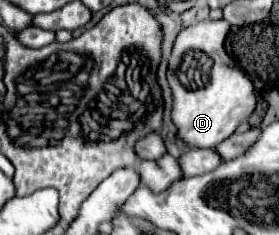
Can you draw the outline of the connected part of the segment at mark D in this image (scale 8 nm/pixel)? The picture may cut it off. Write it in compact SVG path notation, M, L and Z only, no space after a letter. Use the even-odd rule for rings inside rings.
M208 18L184 28L174 42L170 68L166 74L174 94L172 120L178 126L180 138L194 148L216 148L216 144L232 136L256 108L254 84L224 48L228 34L230 22L224 18ZM204 54L208 60L204 60Z

